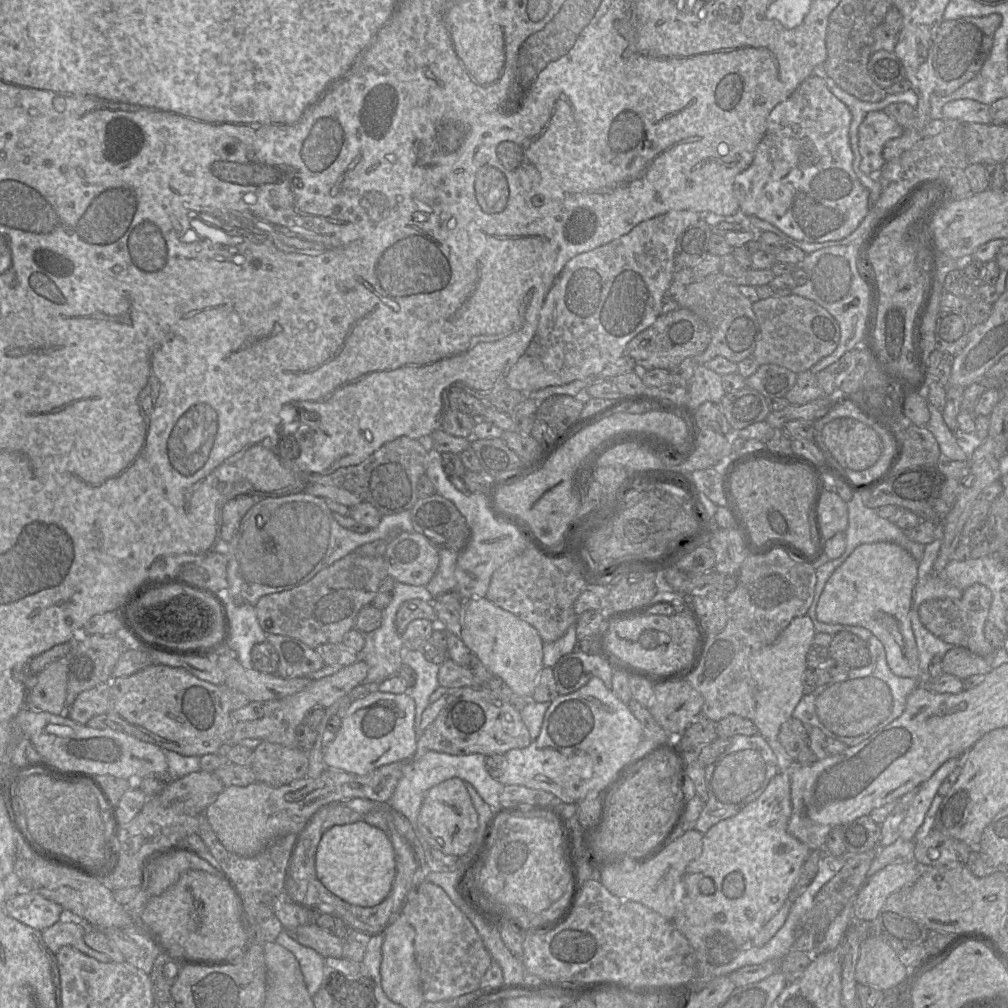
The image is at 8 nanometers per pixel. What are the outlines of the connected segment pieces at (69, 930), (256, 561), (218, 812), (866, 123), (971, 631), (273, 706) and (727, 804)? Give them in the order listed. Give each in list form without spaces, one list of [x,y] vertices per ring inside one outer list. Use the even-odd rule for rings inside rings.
[[[63,910],[58,922],[41,931],[46,946],[54,955],[61,947],[71,946],[100,962],[112,961],[107,954],[96,951],[85,943],[84,928],[80,920],[70,911]]]
[[[308,493],[260,497],[260,501],[253,505],[242,518],[238,531],[231,541],[225,544],[225,553],[228,558],[228,588],[224,594],[230,626],[225,647],[228,646],[231,649],[231,652],[244,668],[253,669],[251,660],[252,647],[257,643],[265,642],[267,639],[267,634],[261,628],[256,615],[255,605],[258,600],[264,595],[291,590],[308,582],[319,571],[329,567],[335,561],[354,552],[358,547],[366,543],[385,538],[391,531],[414,531],[410,510],[382,515],[376,527],[368,528],[365,533],[357,533],[342,527],[335,520],[332,511],[322,497]],[[234,596],[241,596],[246,603],[236,606],[233,603]]]
[[[404,763],[384,765],[367,775],[327,768],[318,778],[304,777],[277,788],[262,782],[244,787],[228,786],[205,808],[204,815],[226,850],[242,857],[253,857],[282,836],[299,835],[312,815],[331,802],[362,798],[388,803],[403,775]]]
[[[883,110],[867,113],[858,129],[861,171],[865,174],[879,172],[886,163],[882,155],[885,144],[900,137],[903,131],[904,129]]]
[[[979,583],[966,588],[960,599],[931,599],[923,602],[918,609],[921,623],[933,635],[955,647],[966,648],[974,654],[986,657],[994,648],[984,637],[984,625],[992,602],[990,590]]]
[[[359,660],[354,664],[342,667],[335,674],[312,681],[300,692],[281,699],[264,702],[264,714],[261,718],[234,723],[232,736],[228,744],[238,744],[244,739],[259,739],[288,748],[297,748],[296,729],[302,724],[305,715],[314,707],[327,708],[331,706],[337,700],[347,695],[356,686],[363,683],[367,674],[367,664]]]
[[[762,735],[732,737],[725,751],[705,767],[708,799],[694,829],[705,834],[718,822],[738,814],[764,792],[778,771],[777,758]]]

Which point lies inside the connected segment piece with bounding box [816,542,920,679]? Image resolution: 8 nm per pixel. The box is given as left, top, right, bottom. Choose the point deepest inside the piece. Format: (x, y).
(873, 587)

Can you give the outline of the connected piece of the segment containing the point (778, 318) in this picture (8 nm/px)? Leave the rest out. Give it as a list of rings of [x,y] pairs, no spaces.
[[[796,294],[758,299],[752,305],[759,323],[758,341],[753,357],[762,364],[777,364],[794,373],[809,370],[837,348],[840,327],[837,320],[821,305]]]

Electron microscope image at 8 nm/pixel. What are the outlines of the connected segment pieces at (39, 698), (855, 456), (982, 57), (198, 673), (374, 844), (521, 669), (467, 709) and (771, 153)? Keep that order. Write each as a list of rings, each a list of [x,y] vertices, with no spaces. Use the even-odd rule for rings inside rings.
[[[61,658],[46,666],[35,678],[35,685],[29,692],[31,709],[66,715],[67,659]]]
[[[836,418],[824,425],[821,434],[826,447],[844,469],[866,470],[882,453],[876,431],[853,418]]]
[[[991,14],[947,20],[940,24],[931,47],[931,62],[935,76],[934,95],[948,96],[980,72],[990,54],[995,31],[1001,22],[1001,15]]]
[[[147,650],[147,653],[153,665],[183,668],[201,680],[224,684],[224,673],[218,667],[215,658],[187,657],[153,650]]]
[[[365,821],[335,825],[317,846],[315,871],[318,880],[343,901],[360,907],[380,904],[389,894],[396,875],[395,852],[387,835]]]
[[[485,597],[471,598],[462,606],[461,640],[494,677],[501,678],[515,694],[532,699],[538,675],[544,667],[543,641],[533,626]]]
[[[486,687],[449,689],[445,706],[418,737],[413,758],[420,758],[428,751],[449,755],[505,755],[509,750],[528,747],[532,741],[520,711],[499,695]]]
[[[816,72],[804,80],[786,100],[778,103],[772,109],[768,116],[765,134],[757,146],[751,165],[734,179],[733,191],[739,202],[740,211],[748,216],[753,215],[769,222],[796,240],[825,242],[840,240],[850,235],[870,210],[869,191],[859,181],[852,166],[854,155],[849,141],[851,120],[852,115],[848,107],[830,92],[821,73]]]

